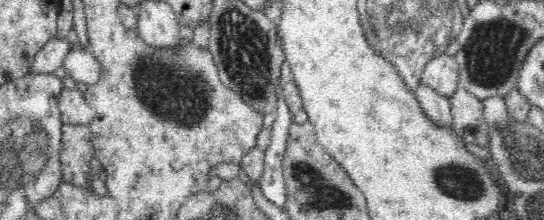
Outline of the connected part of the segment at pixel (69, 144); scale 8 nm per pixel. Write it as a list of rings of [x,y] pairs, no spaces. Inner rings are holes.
[[[63,124],[60,150],[62,181],[94,192],[87,178],[92,172],[90,161],[95,157],[92,140],[89,126]]]

